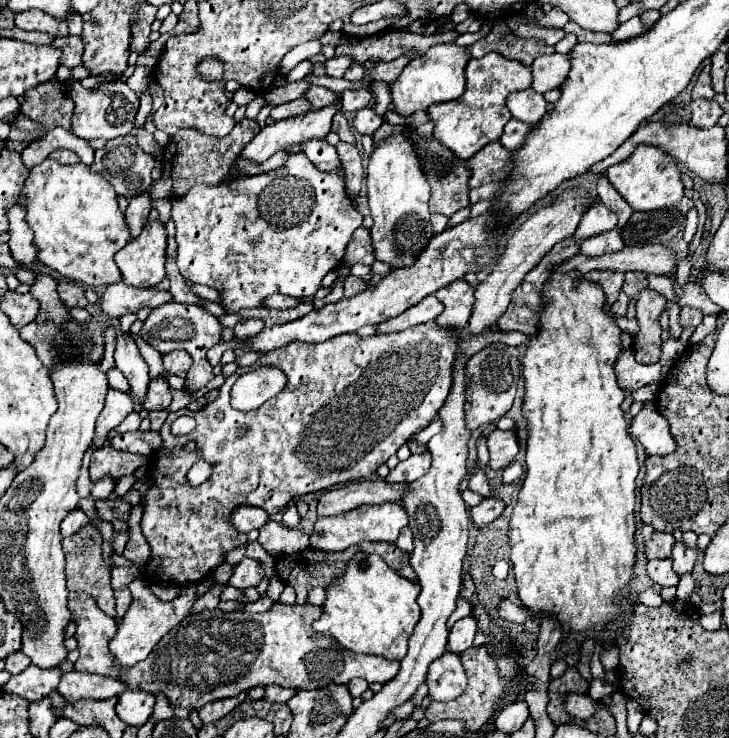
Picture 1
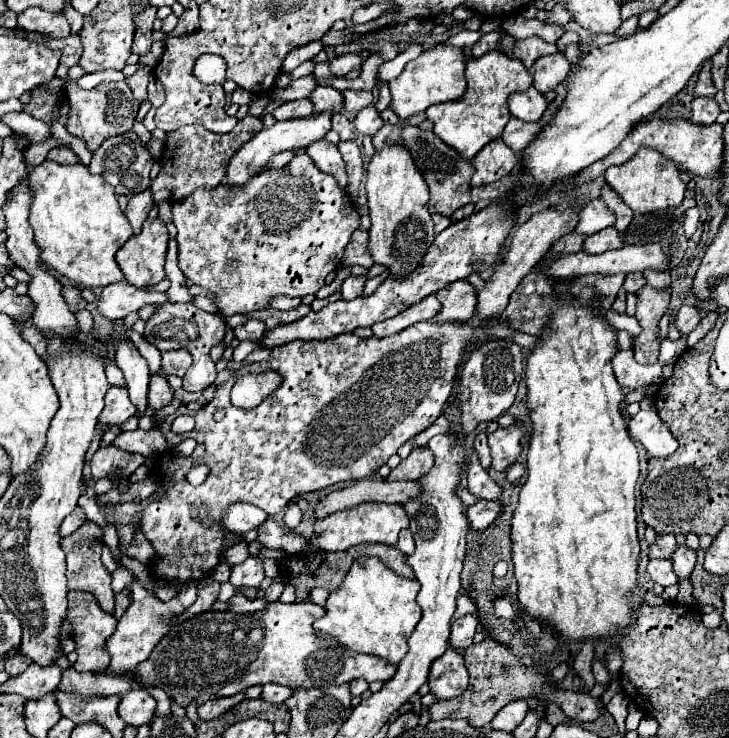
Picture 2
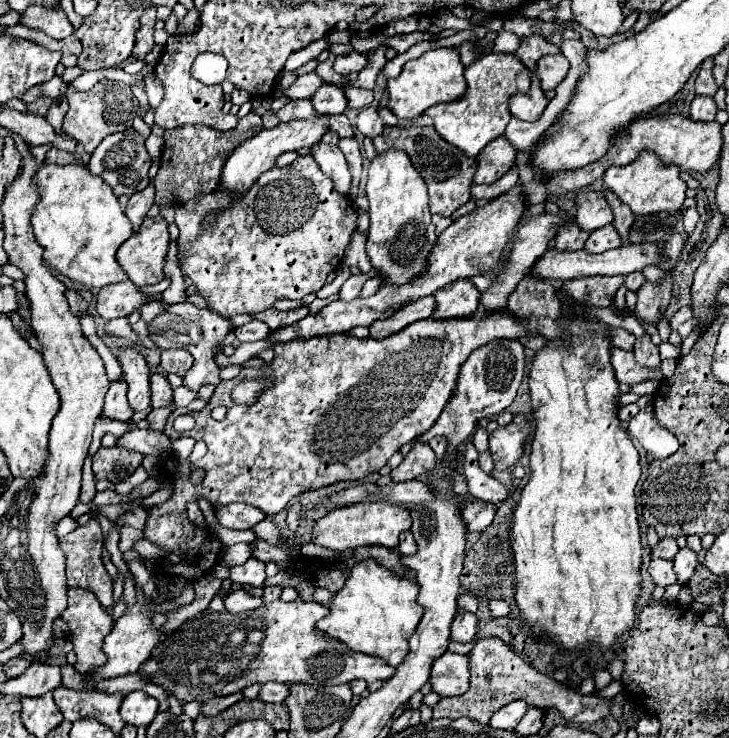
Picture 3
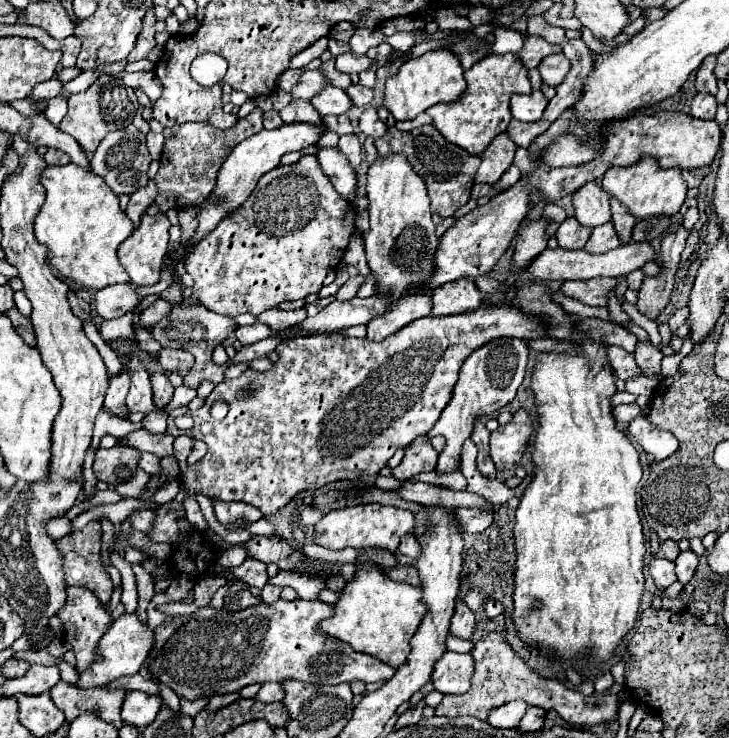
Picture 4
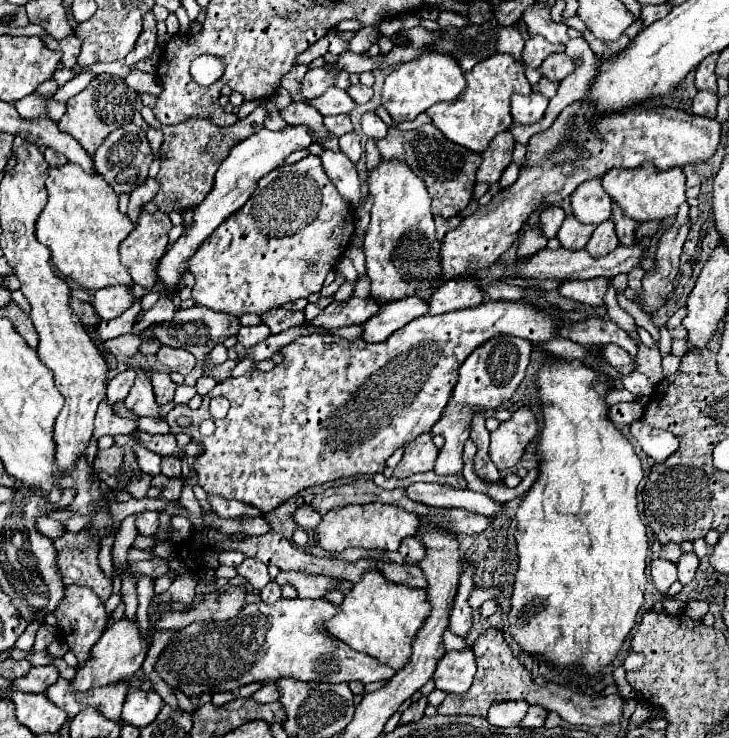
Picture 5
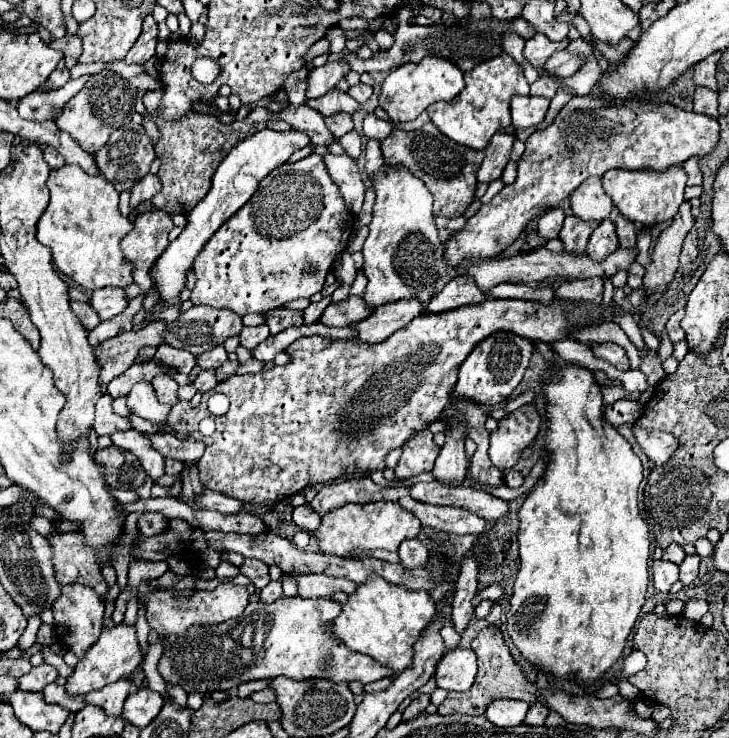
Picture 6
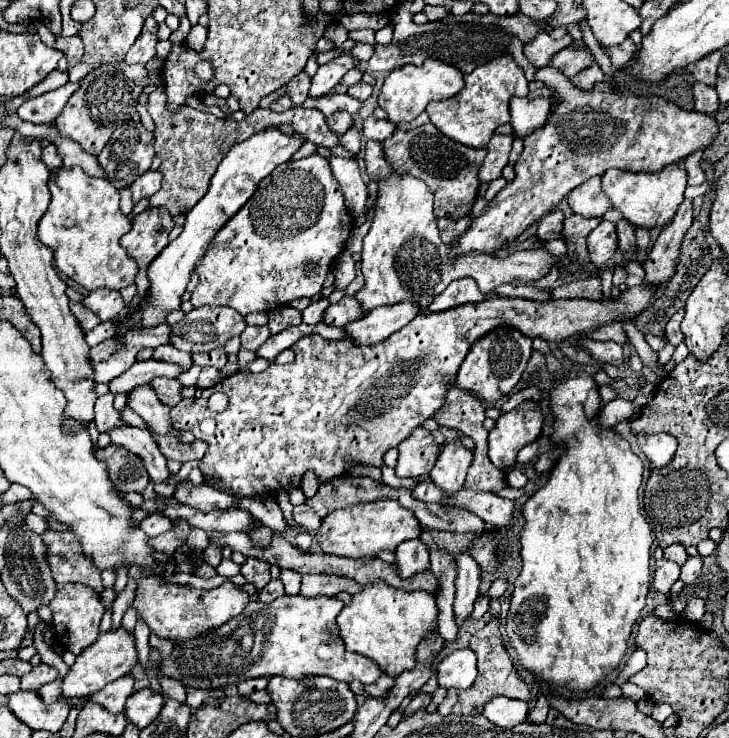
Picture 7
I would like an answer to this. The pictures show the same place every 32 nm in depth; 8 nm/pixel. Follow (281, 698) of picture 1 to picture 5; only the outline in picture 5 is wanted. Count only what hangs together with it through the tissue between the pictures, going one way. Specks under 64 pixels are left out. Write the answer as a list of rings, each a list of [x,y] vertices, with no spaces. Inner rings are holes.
[[[266,684],[264,688],[260,688],[254,696],[254,700],[260,700],[260,702],[276,702],[278,700],[278,690],[274,684]]]

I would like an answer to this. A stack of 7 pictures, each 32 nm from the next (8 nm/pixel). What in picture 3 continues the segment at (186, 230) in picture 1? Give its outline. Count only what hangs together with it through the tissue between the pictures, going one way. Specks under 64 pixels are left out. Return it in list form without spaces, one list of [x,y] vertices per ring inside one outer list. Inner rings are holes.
[[[310,154],[300,156],[284,168],[272,168],[260,176],[250,192],[240,202],[230,202],[226,194],[210,192],[176,208],[176,226],[180,230],[180,266],[192,278],[198,294],[206,300],[208,308],[232,318],[236,314],[258,314],[274,306],[274,302],[288,298],[304,298],[316,294],[332,272],[332,264],[340,262],[344,250],[356,230],[356,210],[352,202],[340,196],[328,176],[320,172]],[[210,210],[222,210],[216,224],[202,228],[202,216]]]

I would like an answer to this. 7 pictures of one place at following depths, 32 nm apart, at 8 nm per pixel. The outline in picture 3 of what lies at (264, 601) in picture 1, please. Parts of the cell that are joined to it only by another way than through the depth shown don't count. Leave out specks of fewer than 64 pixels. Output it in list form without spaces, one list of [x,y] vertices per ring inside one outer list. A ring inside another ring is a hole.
[[[244,589],[232,592],[224,600],[225,608],[228,612],[233,614],[239,614],[247,610],[253,610],[260,607],[263,604],[262,598],[254,597]],[[235,608],[237,613],[235,613]]]

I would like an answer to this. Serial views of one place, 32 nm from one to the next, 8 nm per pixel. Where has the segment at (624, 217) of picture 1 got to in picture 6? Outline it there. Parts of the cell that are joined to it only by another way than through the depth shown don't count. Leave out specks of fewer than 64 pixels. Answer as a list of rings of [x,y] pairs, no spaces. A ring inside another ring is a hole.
[[[618,216],[614,224],[616,224],[616,234],[618,234],[618,240],[620,240],[620,248],[634,248],[636,246],[636,224],[632,224],[624,216]]]

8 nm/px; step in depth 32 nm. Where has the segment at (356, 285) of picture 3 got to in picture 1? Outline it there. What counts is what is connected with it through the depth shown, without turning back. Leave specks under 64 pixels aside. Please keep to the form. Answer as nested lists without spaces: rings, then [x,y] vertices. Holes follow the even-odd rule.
[[[348,276],[344,280],[344,296],[356,296],[356,292],[364,292],[364,290],[366,290],[366,280],[364,278]]]

